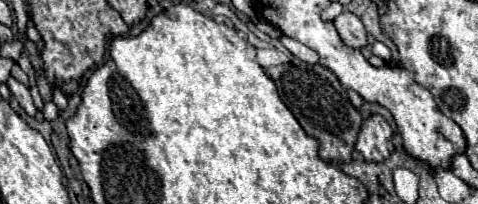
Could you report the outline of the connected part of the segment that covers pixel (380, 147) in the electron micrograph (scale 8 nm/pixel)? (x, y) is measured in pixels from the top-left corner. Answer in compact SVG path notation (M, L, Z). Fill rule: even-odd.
M372 113L362 123L362 129L360 129L358 141L356 141L356 151L360 151L366 161L380 163L386 157L390 157L390 153L394 151L392 135L394 135L394 131L384 121L384 117L378 113Z

